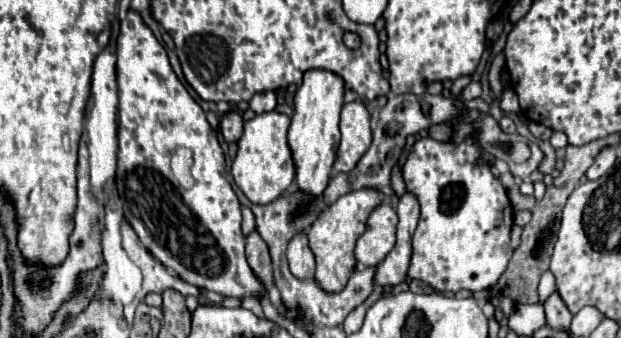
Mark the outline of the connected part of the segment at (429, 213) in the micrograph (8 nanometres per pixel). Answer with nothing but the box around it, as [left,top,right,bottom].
[402,137,512,293]

